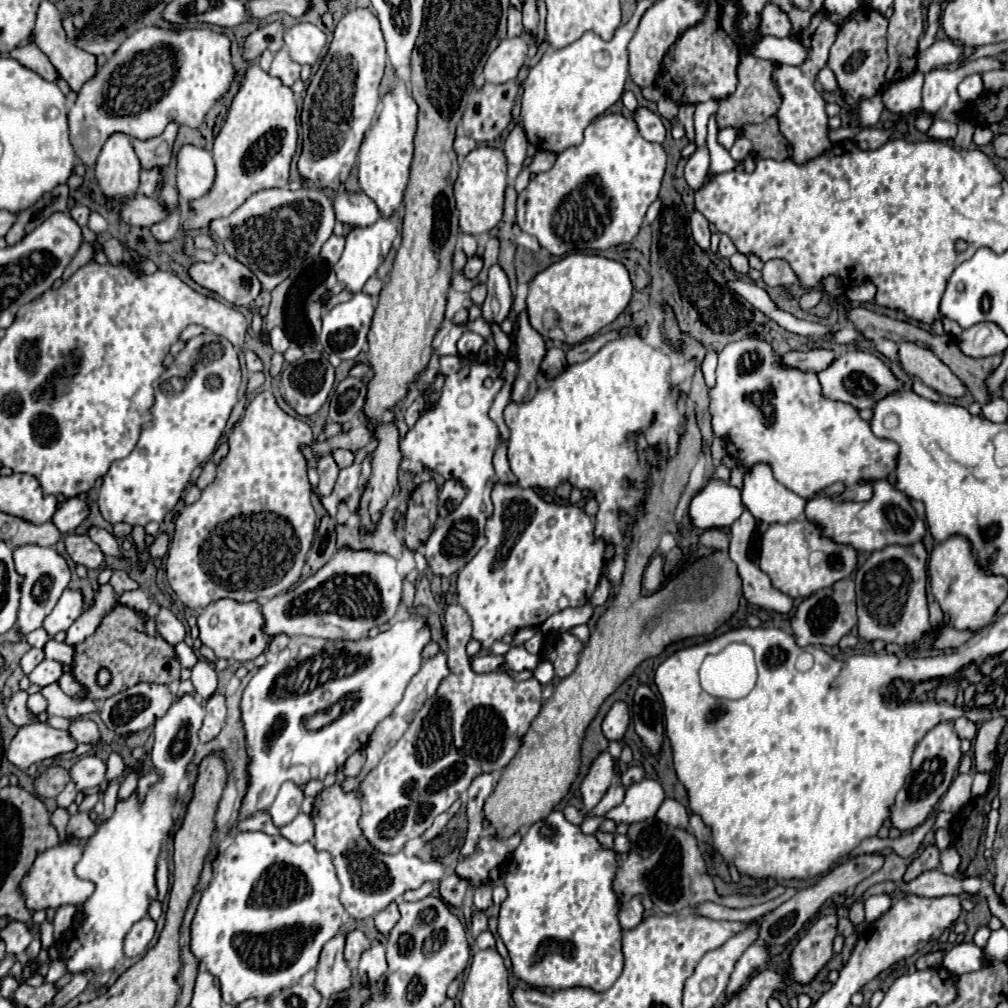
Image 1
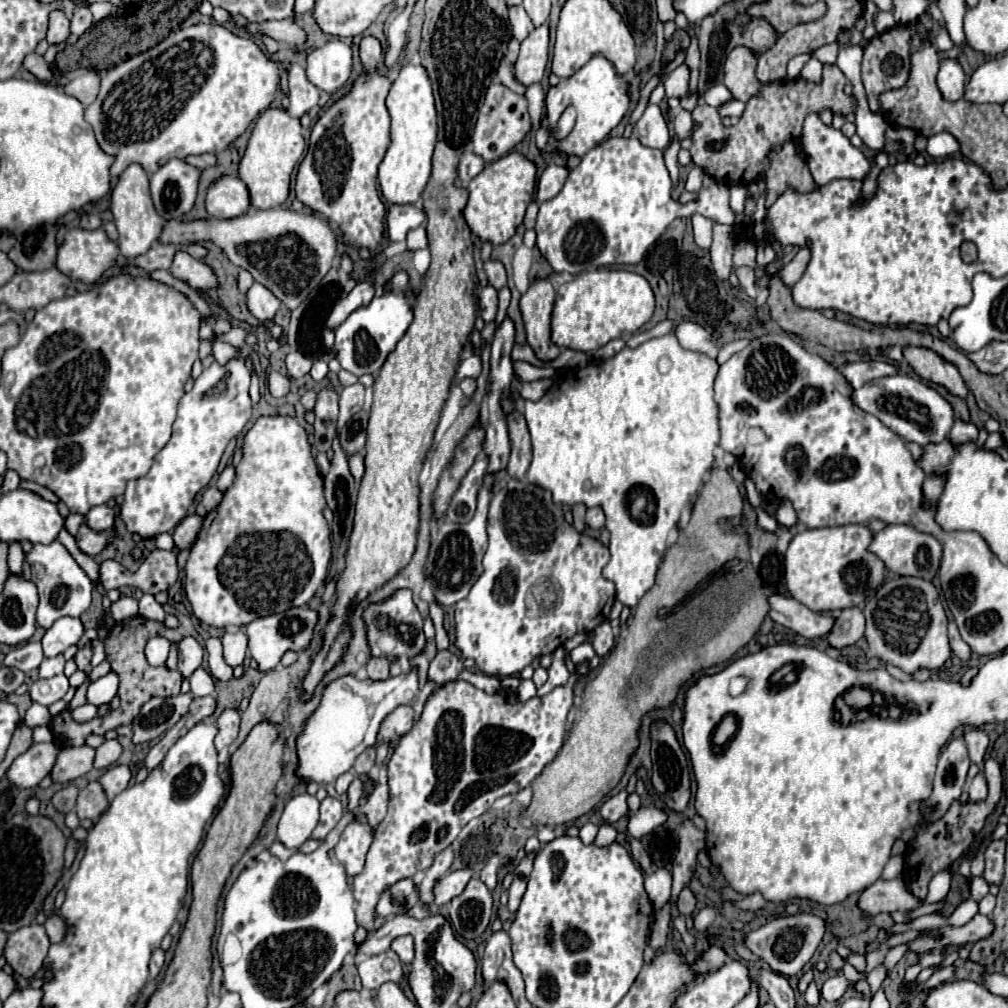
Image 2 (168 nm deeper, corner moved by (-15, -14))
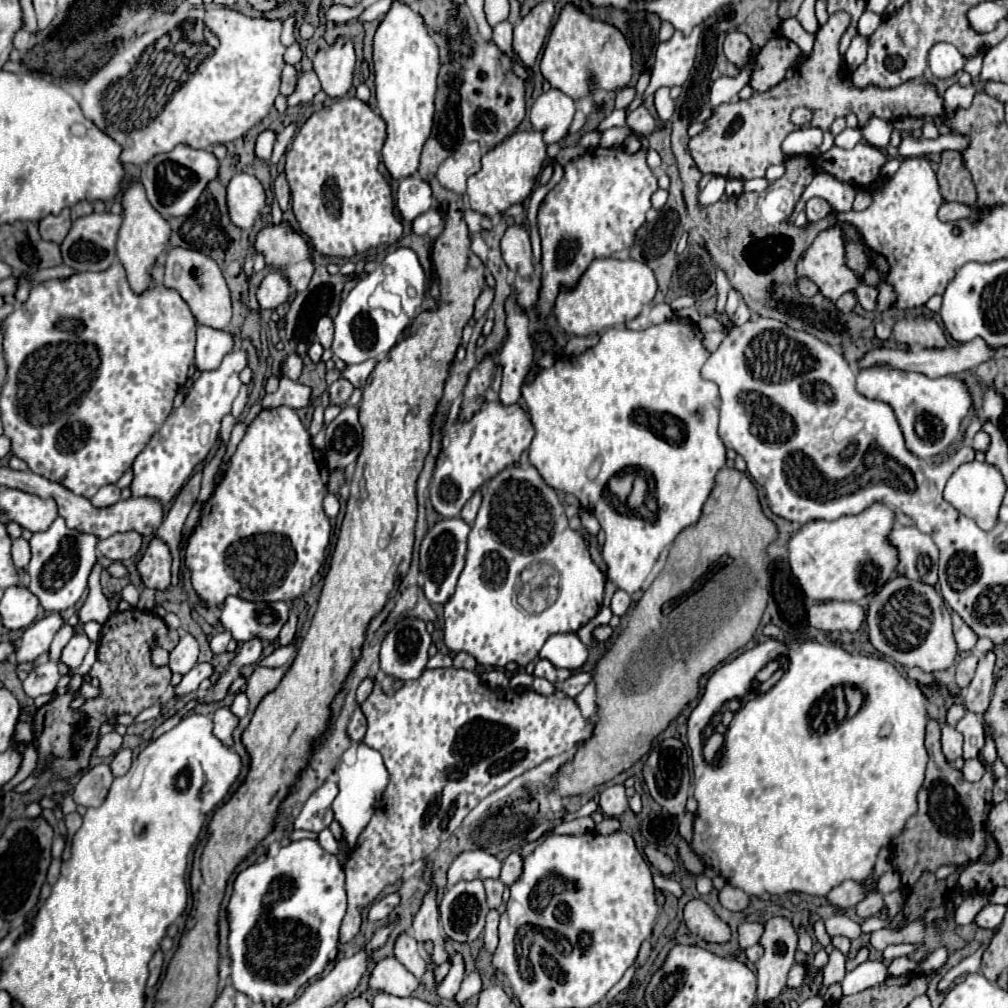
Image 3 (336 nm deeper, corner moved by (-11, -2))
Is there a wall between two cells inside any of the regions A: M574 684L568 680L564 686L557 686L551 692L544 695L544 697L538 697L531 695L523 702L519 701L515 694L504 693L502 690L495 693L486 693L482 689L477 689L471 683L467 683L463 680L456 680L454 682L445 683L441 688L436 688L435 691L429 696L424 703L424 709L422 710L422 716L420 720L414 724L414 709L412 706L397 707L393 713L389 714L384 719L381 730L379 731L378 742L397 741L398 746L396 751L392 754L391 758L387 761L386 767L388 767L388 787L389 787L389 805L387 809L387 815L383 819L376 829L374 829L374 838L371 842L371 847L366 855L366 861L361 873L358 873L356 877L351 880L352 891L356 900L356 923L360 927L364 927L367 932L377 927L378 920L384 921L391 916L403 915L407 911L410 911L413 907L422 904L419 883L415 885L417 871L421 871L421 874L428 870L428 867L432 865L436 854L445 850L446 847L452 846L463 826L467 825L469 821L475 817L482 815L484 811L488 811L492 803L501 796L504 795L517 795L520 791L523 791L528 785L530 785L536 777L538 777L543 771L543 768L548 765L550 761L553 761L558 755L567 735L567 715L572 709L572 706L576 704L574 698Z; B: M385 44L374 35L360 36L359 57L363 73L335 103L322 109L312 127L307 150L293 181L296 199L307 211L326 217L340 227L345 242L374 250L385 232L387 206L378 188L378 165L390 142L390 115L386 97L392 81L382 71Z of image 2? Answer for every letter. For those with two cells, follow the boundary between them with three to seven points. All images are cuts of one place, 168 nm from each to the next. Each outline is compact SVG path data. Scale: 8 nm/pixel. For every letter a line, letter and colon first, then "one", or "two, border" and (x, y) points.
A: two, border (414, 878), (400, 878), (378, 897), (373, 907), (373, 915), (378, 919)
B: one

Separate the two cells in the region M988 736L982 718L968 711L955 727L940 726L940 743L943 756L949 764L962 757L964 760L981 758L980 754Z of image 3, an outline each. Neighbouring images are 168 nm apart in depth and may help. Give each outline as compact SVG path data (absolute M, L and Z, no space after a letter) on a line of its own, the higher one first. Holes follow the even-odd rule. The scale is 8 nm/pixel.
M968 711L963 719L957 723L955 729L964 737L962 758L964 760L981 758L980 754L988 736L982 718L979 718L976 713Z
M949 724L940 726L940 743L942 745L943 756L947 758L949 764L953 764L956 759L962 757L962 745L964 737Z

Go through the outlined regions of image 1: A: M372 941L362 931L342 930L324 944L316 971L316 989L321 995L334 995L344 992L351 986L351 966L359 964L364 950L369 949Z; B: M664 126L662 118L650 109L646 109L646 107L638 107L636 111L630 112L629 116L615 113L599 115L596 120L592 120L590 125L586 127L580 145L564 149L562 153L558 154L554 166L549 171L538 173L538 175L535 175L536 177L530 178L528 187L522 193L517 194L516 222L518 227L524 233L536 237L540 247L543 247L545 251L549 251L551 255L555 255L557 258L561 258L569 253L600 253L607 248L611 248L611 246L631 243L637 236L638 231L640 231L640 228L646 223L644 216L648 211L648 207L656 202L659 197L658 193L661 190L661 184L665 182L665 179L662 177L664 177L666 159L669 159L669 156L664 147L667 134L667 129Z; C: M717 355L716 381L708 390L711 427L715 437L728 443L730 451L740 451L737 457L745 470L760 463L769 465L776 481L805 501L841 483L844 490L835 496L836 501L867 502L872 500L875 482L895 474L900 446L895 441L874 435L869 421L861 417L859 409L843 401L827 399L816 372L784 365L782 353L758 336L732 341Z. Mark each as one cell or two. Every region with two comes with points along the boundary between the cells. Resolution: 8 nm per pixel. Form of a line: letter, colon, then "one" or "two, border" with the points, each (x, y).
A: two, border (346, 931), (342, 953), (343, 958), (351, 965)
B: two, border (628, 117), (633, 121), (637, 131), (644, 138), (663, 144)
C: one

